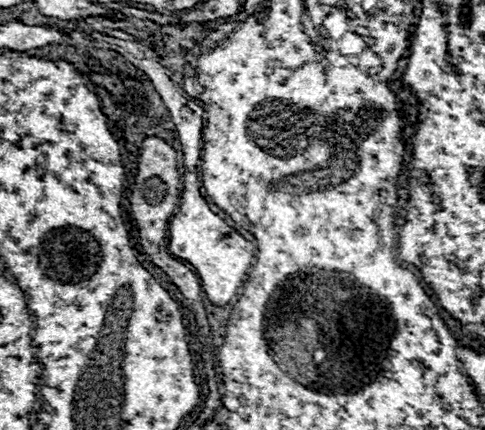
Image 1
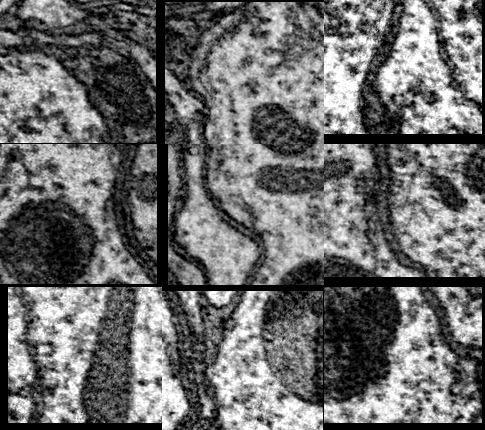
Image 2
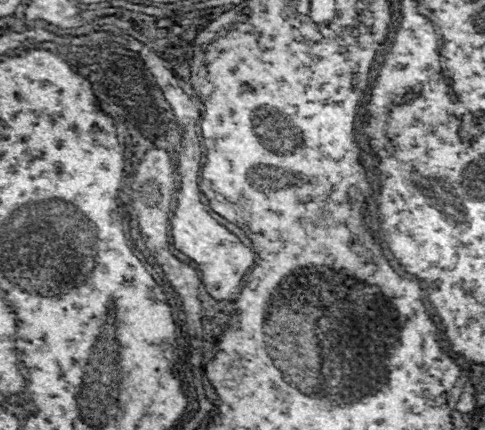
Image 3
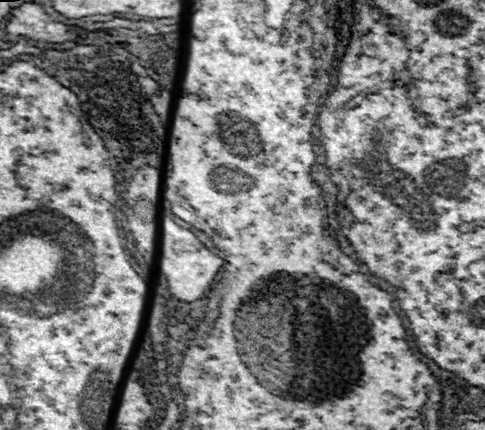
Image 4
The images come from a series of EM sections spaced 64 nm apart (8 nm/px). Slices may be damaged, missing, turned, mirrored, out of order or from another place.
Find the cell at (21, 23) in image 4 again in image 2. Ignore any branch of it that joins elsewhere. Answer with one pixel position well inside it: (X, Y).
(44, 2)

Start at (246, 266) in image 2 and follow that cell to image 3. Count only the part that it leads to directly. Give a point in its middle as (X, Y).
(195, 232)

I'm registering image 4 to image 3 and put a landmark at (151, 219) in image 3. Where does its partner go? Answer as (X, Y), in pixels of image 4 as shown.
(147, 233)

